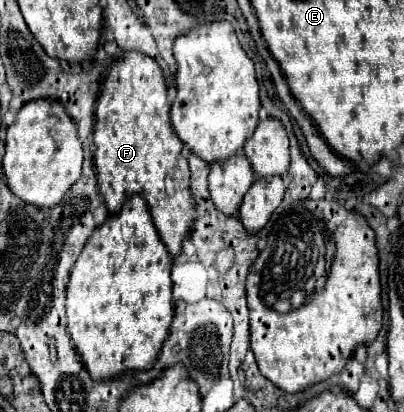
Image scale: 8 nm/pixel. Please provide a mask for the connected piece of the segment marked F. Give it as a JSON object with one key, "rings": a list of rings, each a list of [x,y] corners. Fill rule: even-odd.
{"rings":[[[130,51],[110,65],[96,99],[94,143],[98,189],[108,211],[116,213],[128,197],[142,195],[166,249],[172,257],[180,255],[182,243],[192,233],[196,201],[190,191],[188,159],[182,155],[184,143],[170,125],[166,81],[160,65],[148,55]]]}

